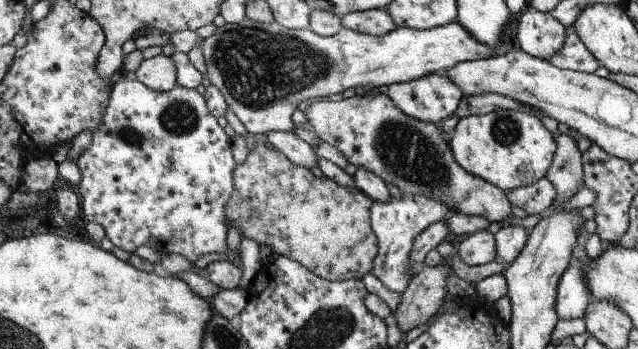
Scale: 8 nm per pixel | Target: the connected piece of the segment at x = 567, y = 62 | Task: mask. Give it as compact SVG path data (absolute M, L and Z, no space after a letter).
M574 25L567 26L564 46L558 53L552 54L546 60L559 69L570 69L585 73L596 72L600 67L598 60L579 39Z

